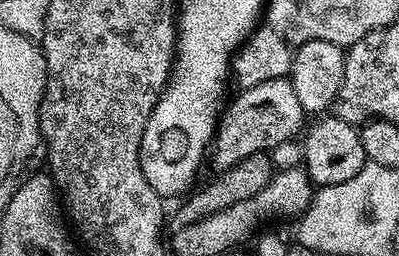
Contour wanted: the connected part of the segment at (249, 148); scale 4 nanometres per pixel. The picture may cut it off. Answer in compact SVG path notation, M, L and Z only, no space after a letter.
M289 77L273 78L264 80L255 86L247 86L234 99L229 99L228 105L221 111L218 125L214 131L212 145L208 151L209 165L214 165L215 171L228 170L242 160L247 160L250 156L273 152L277 146L282 146L285 142L290 142L294 137L297 139L303 133L304 123L308 115L300 108L300 99L296 97L296 88L292 88Z

